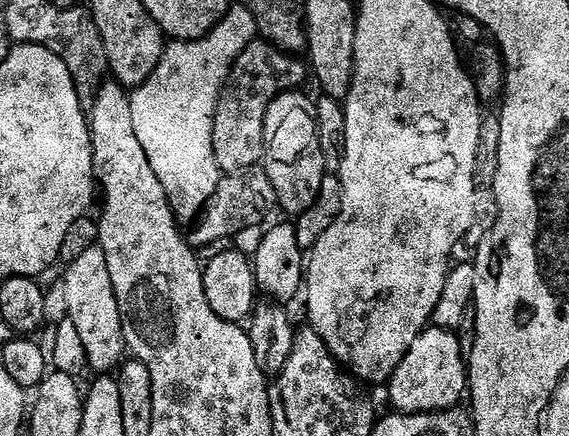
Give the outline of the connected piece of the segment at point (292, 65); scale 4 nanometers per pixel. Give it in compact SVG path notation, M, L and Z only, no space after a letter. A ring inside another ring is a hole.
M252 43L235 61L232 74L219 95L213 119L213 155L220 174L242 177L254 170L263 160L265 117L269 107L292 86L309 77L306 64L301 65L294 56L275 49L270 43Z

